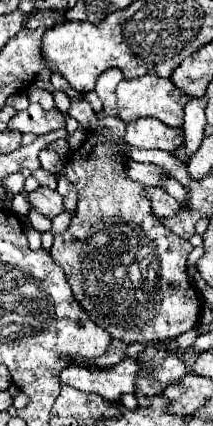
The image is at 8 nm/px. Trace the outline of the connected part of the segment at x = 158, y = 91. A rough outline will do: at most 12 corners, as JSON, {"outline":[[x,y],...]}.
{"outline":[[144,75],[116,87],[118,117],[182,127],[188,99],[170,79]]}

